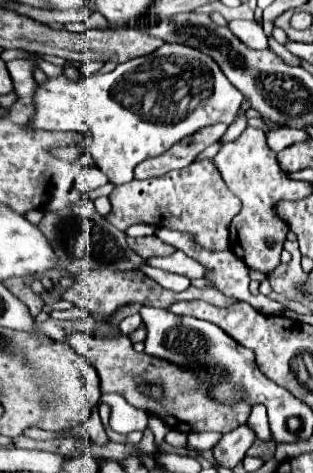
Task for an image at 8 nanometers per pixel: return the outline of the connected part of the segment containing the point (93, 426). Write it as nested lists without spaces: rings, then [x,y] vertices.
[[[100,402],[93,408],[89,421],[87,421],[85,427],[87,427],[89,433],[91,433],[91,441],[95,441],[95,443],[107,443],[109,439],[107,439],[105,429],[99,417],[99,405]]]

